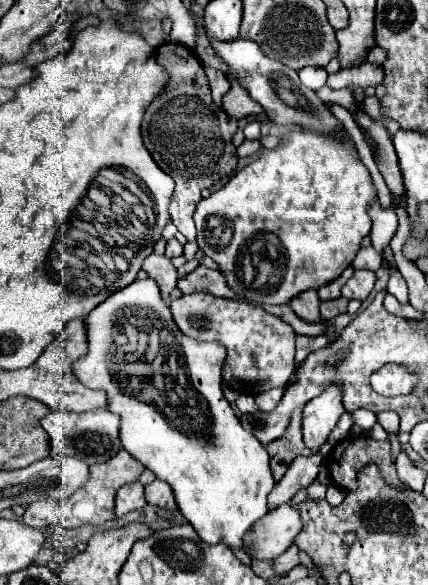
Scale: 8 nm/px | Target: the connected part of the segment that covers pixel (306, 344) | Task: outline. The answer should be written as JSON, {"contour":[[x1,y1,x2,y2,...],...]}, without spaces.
{"contour":[[296,336,296,364,302,364,310,352,320,350,326,344,328,344,328,338,326,336,316,336,316,338]]}

